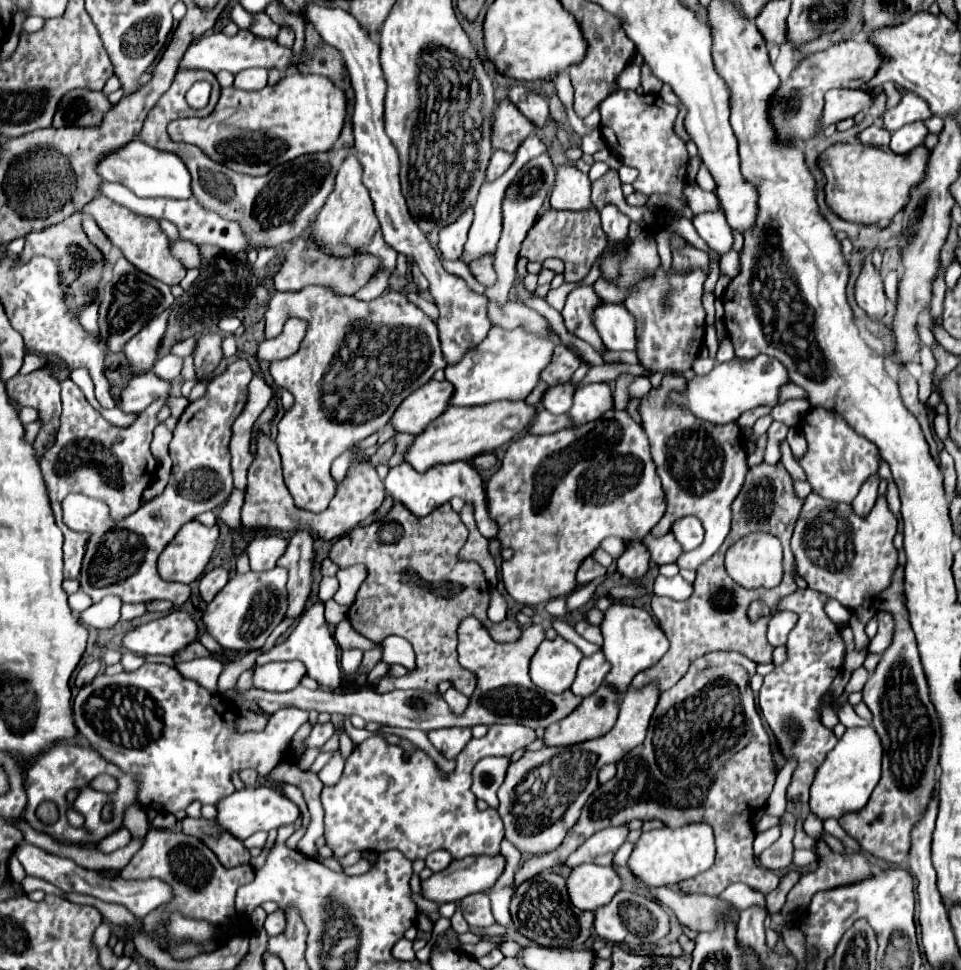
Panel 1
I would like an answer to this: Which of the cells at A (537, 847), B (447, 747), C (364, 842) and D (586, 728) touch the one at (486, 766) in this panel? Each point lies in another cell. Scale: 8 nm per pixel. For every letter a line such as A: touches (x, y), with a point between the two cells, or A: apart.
A: touches (503, 780)
B: apart
C: touches (474, 767)
D: apart

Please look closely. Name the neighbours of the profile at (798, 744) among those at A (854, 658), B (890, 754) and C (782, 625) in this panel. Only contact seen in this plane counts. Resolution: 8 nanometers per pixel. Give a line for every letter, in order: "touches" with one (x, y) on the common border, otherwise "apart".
A: touches (844, 659)
B: apart
C: touches (794, 625)

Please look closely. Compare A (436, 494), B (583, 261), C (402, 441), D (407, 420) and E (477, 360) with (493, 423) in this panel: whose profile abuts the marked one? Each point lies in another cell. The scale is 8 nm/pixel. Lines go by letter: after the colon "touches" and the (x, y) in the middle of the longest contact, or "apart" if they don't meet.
A: touches (434, 465)
B: apart
C: touches (408, 447)
D: touches (433, 421)
E: touches (487, 403)

